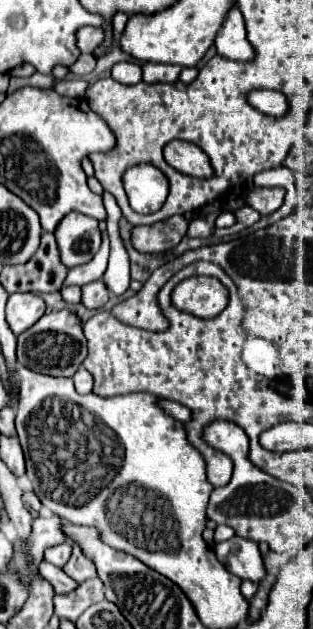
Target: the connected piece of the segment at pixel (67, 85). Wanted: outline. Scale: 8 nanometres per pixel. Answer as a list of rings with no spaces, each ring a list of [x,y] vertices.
[[[60,80],[54,90],[60,94],[60,96],[70,96],[70,98],[84,98],[86,94],[86,88],[88,88],[88,82],[86,80]]]

